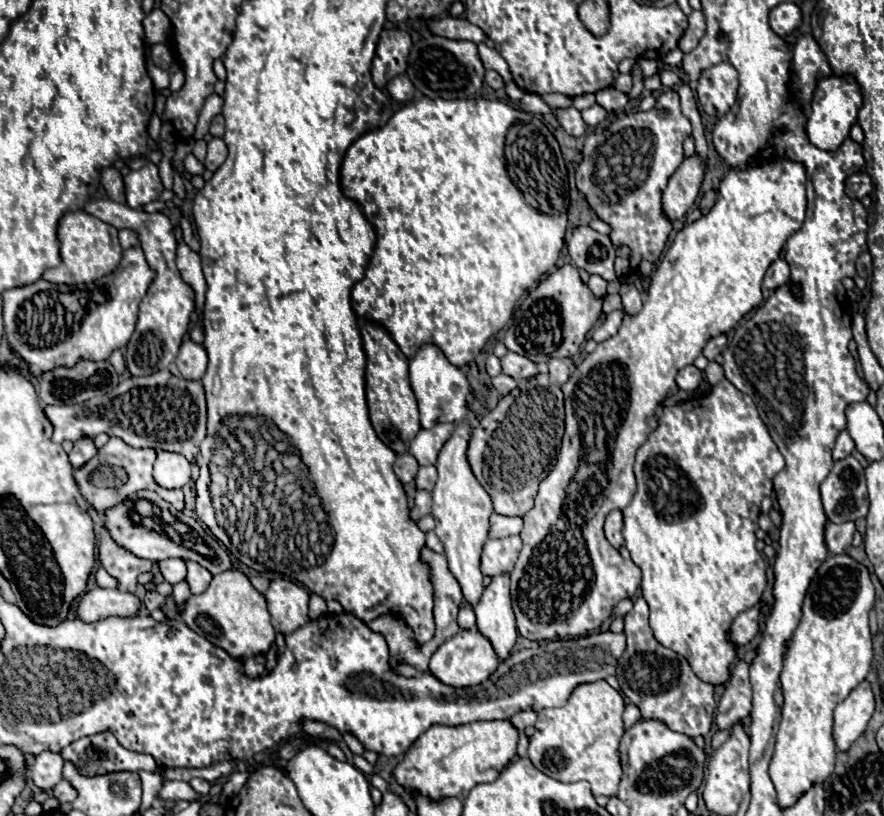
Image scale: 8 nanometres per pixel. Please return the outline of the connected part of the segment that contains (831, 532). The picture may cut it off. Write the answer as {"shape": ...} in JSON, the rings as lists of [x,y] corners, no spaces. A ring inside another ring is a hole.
{"shape":[[[830,521],[826,523],[826,545],[830,553],[846,553],[848,547],[852,545],[852,535],[856,533],[856,525],[852,521],[832,525]]]}

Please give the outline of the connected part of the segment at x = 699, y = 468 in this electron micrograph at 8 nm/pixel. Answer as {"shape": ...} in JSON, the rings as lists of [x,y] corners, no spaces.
{"shape":[[[726,379],[702,399],[664,407],[658,427],[636,451],[636,493],[622,511],[622,537],[642,571],[640,589],[650,607],[650,627],[664,647],[684,655],[694,673],[712,685],[728,681],[728,669],[736,661],[736,649],[726,639],[732,619],[754,607],[768,583],[764,559],[756,549],[756,521],[760,501],[772,495],[772,479],[782,469],[784,457],[758,417],[754,401]]]}

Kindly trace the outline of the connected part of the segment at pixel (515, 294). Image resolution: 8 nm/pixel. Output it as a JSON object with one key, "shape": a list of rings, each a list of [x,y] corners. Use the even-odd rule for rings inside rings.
{"shape":[[[426,95],[416,99],[416,101],[406,103],[400,111],[396,111],[392,115],[392,119],[388,121],[386,127],[364,133],[360,139],[356,139],[350,145],[350,149],[346,151],[346,157],[344,157],[344,163],[340,169],[340,183],[342,183],[344,195],[350,199],[356,199],[362,205],[366,219],[374,225],[376,245],[374,245],[370,263],[366,267],[364,279],[360,279],[352,289],[354,311],[360,317],[366,317],[378,325],[384,325],[384,329],[388,329],[388,333],[392,335],[396,345],[398,347],[402,345],[402,353],[406,357],[414,355],[414,347],[420,347],[422,343],[434,343],[444,351],[444,355],[448,357],[448,361],[452,365],[462,367],[466,363],[470,363],[482,351],[486,341],[508,323],[508,319],[512,317],[514,305],[524,295],[524,291],[533,288],[540,279],[548,274],[548,271],[554,269],[554,265],[560,257],[560,251],[565,246],[564,236],[567,226],[566,215],[560,213],[560,173],[556,173],[554,169],[552,171],[538,169],[538,151],[548,153],[550,149],[556,149],[556,153],[560,155],[558,161],[560,161],[562,173],[566,173],[558,141],[554,139],[554,135],[546,129],[546,125],[536,115],[514,109],[502,101],[490,101],[490,99],[446,101],[446,99],[430,99]],[[520,121],[532,121],[532,123],[524,123],[524,127],[520,127],[518,125]]]}

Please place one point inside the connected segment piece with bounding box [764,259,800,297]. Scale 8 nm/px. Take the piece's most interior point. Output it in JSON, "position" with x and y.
{"position":[778,275]}

